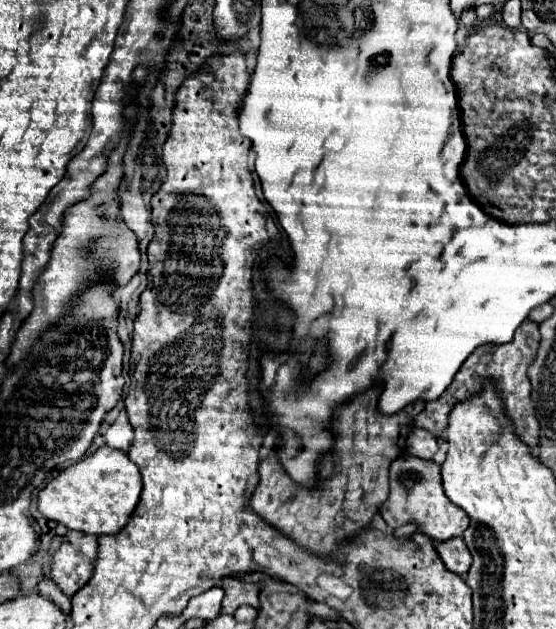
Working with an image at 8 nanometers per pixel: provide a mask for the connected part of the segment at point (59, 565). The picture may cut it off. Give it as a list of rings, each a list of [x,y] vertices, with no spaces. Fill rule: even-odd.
[[[69,541],[51,559],[51,569],[43,577],[51,579],[67,597],[73,597],[93,575],[93,561],[77,551]]]

